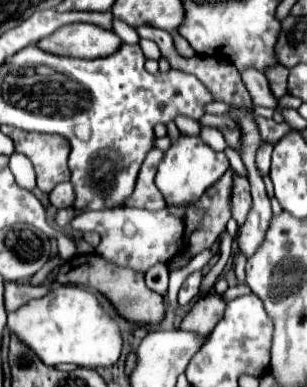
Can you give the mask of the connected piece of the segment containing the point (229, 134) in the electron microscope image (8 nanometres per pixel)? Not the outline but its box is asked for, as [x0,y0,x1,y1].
[200,115,240,151]

